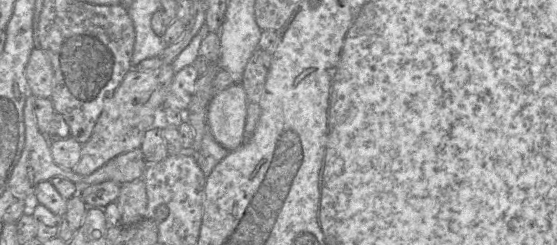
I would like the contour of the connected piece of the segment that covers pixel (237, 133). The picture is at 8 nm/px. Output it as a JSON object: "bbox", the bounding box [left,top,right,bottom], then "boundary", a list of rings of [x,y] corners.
{"bbox":[207,83,246,151],"boundary":[[[241,83],[214,95],[207,109],[207,128],[217,143],[228,151],[244,142],[246,96]]]}

